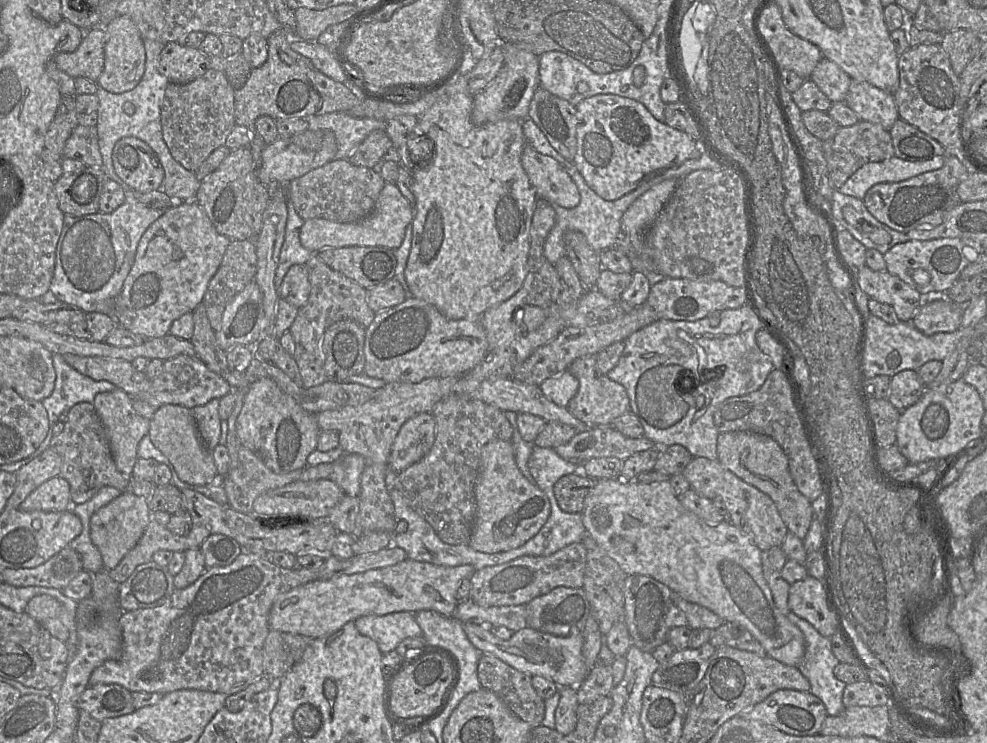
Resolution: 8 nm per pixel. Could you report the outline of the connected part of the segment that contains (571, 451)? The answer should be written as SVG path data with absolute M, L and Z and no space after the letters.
M597 426L578 432L568 443L555 448L565 460L585 462L593 458L616 457L622 461L656 447L646 438L629 438L611 426Z

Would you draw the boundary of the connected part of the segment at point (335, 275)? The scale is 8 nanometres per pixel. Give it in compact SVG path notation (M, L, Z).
M317 254L305 263L311 286L307 303L299 309L290 331L296 343L293 355L303 380L303 386L310 388L328 380L324 370L323 338L326 329L341 320L353 320L364 328L373 322L376 313L368 306L367 290L338 271L330 268Z

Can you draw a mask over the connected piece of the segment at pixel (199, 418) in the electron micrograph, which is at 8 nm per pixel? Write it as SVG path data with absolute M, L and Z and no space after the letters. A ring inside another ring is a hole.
M214 398L208 403L192 409L199 434L205 446L213 451L221 436L220 399Z

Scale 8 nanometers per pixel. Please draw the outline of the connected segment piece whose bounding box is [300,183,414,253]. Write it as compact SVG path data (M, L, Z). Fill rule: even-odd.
M386 183L369 216L353 223L339 223L324 218L305 220L300 230L300 242L312 253L318 253L327 248L348 246L381 246L396 250L401 246L406 228L412 222L413 216L413 207L402 195L397 185Z

